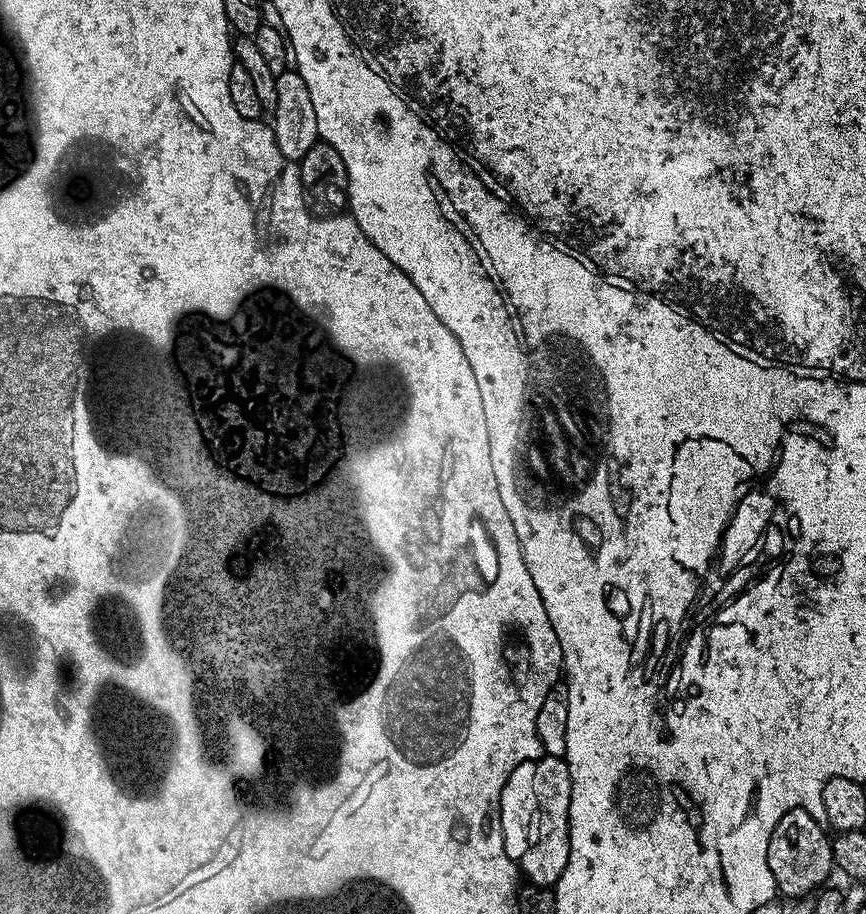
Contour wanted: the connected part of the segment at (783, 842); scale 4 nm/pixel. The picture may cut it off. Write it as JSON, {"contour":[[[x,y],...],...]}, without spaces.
{"contour":[[[804,808],[787,812],[772,831],[768,843],[768,865],[781,897],[804,898],[815,893],[825,883],[823,880],[834,872],[832,841],[825,825],[814,819]]]}

